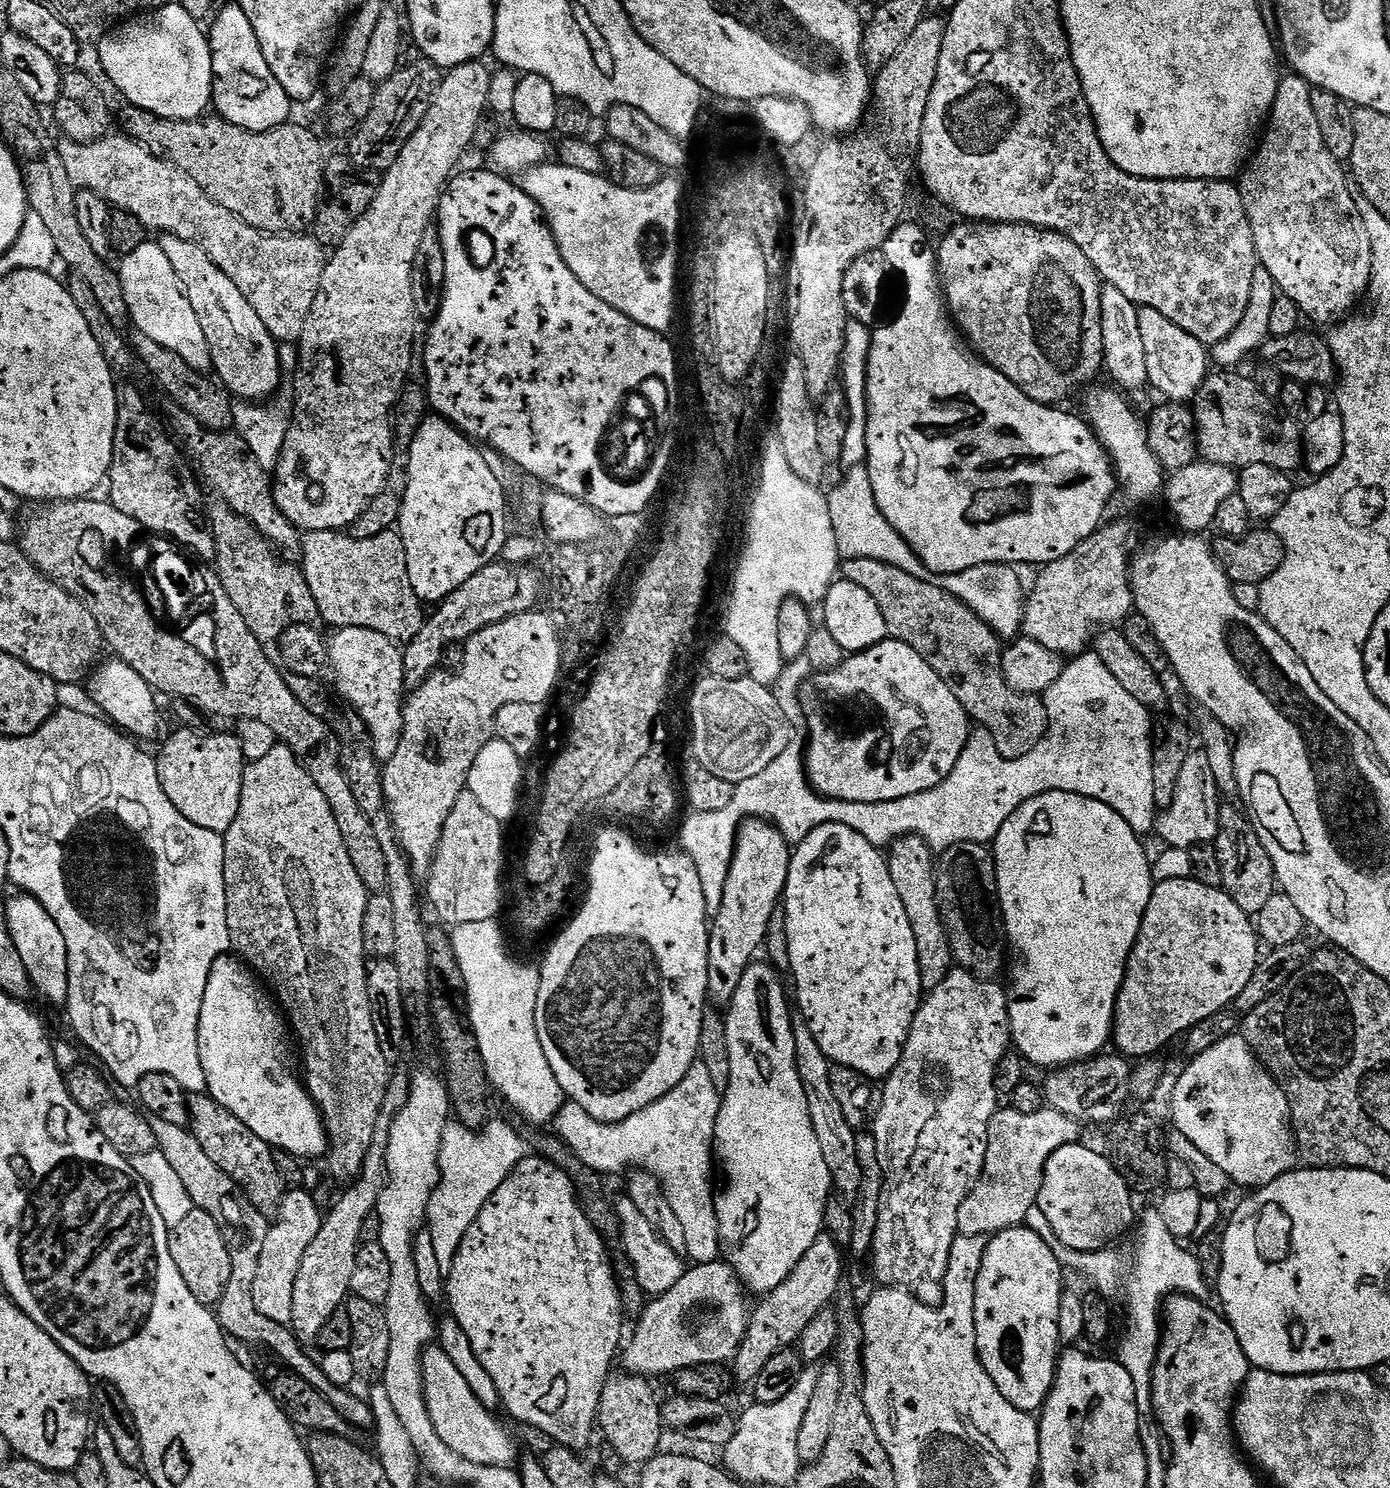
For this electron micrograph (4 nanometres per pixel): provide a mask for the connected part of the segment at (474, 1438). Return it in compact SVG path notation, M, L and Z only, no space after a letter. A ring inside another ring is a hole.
M429 1346L424 1349L424 1356L420 1360L420 1369L424 1379L426 1406L430 1418L434 1422L434 1430L438 1430L438 1438L442 1438L442 1442L446 1442L446 1446L450 1450L454 1450L454 1454L458 1454L470 1462L484 1464L488 1468L509 1467L513 1463L511 1460L516 1456L515 1442L508 1437L507 1430L495 1420L494 1417L496 1416L482 1406L482 1402L475 1396L474 1391L470 1390L466 1380L458 1372L457 1367L450 1362L450 1358L446 1356L439 1346Z

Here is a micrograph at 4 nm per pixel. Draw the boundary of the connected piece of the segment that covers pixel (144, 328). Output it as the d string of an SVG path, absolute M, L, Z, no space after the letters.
M145 242L119 262L122 294L126 294L131 327L158 342L158 346L174 350L174 354L194 366L194 370L211 373L212 359L206 334L202 334L198 314L194 314L194 306L190 306L190 298L186 298L184 287L178 282L178 274L174 274L174 266L170 266L170 258L166 258L159 243Z

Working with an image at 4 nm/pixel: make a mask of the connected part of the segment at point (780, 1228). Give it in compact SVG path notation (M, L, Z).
M753 962L748 965L748 969L742 974L742 982L738 982L738 990L734 990L734 998L731 1004L726 1009L726 1019L724 1025L726 1026L726 1042L728 1043L728 1049L730 1050L730 1086L722 1094L720 1101L720 1113L716 1119L716 1142L714 1145L714 1156L718 1161L718 1168L724 1171L724 1189L719 1189L716 1192L716 1218L718 1220L718 1230L720 1231L720 1250L723 1259L732 1267L735 1279L739 1281L745 1289L749 1288L752 1292L760 1292L759 1294L767 1294L775 1290L779 1284L784 1284L786 1278L790 1274L790 1270L794 1270L794 1266L798 1266L798 1262L802 1262L802 1254L806 1254L806 1250L810 1250L810 1246L814 1246L814 1242L821 1236L822 1229L824 1228L824 1208L828 1205L830 1199L830 1193L833 1191L832 1187L832 1175L830 1170L826 1166L826 1158L822 1158L822 1149L818 1146L818 1134L814 1134L814 1126L810 1122L810 1114L808 1113L808 1107L806 1106L806 1094L804 1093L804 1087L802 1086L802 1078L798 1078L798 1066L796 1065L796 1043L794 1042L794 1030L792 1029L792 1021L794 1014L788 1010L788 1000L790 1004L790 996L784 993L784 984L780 981L781 973L777 969L773 968L768 962Z

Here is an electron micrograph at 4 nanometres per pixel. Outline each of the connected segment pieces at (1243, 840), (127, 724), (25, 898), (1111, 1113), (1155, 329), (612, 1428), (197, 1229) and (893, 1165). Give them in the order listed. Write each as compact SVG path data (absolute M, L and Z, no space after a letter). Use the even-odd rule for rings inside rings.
M1221 807L1218 818L1220 833L1214 843L1218 866L1222 866L1224 891L1230 894L1230 898L1234 898L1234 902L1238 902L1238 906L1242 906L1244 912L1255 914L1262 910L1262 906L1266 906L1268 899L1278 890L1278 885L1274 862L1270 854L1266 854L1266 846L1262 846L1257 825L1241 812L1236 808Z
M105 659L89 675L86 681L89 698L101 708L99 711L121 732L140 742L154 739L160 732L160 708L156 705L157 693L148 685L146 678L138 674L138 670L134 670L124 660L111 659L108 661Z
M15 894L7 897L8 905L3 905L3 912L8 919L8 932L22 954L22 966L26 966L29 985L36 988L52 1004L63 1005L68 999L67 950L66 938L58 930L58 922L46 914L46 906L38 898L27 894ZM12 896L12 897L11 897Z
M1097 1054L1079 1064L1065 1064L1062 1068L1049 1071L1042 1080L1044 1103L1063 1116L1069 1116L1081 1125L1108 1124L1130 1100L1132 1068L1129 1061L1119 1054Z
M1140 308L1138 327L1140 333L1142 333L1142 346L1146 350L1146 374L1148 375L1148 384L1151 385L1151 387L1156 387L1157 390L1164 395L1161 397L1163 397L1165 401L1191 401L1193 397L1195 397L1197 390L1202 386L1202 382L1210 375L1209 349L1202 342L1198 342L1198 338L1186 334L1186 330L1182 330L1182 326L1174 326L1174 322L1170 322L1170 318L1166 318L1166 314L1158 314L1158 310Z
M613 1375L604 1384L598 1428L604 1431L609 1446L621 1456L623 1463L643 1466L659 1453L659 1436L665 1430L662 1404L659 1399L656 1401L656 1392L645 1377L623 1375Z
M193 1207L192 1212L186 1214L182 1222L178 1222L178 1226L170 1229L168 1245L170 1246L170 1258L174 1258L174 1266L178 1266L190 1294L194 1294L194 1298L198 1298L198 1302L203 1304L209 1306L219 1304L222 1294L226 1294L226 1286L230 1283L230 1250L226 1250L226 1238L222 1238L222 1230L218 1222L214 1222L214 1218L206 1214L206 1210Z
M953 970L937 988L931 989L923 997L920 1009L916 1012L914 1022L910 1026L908 1041L904 1047L898 1066L883 1081L880 1094L880 1108L876 1119L870 1125L870 1135L876 1140L875 1162L882 1164L885 1171L884 1192L881 1194L878 1210L877 1229L874 1230L873 1246L870 1253L872 1272L876 1275L876 1284L889 1288L903 1288L921 1300L924 1304L939 1305L944 1299L944 1276L948 1272L948 1259L952 1253L952 1244L958 1235L958 1210L962 1202L972 1192L977 1180L980 1179L986 1150L988 1149L988 1133L992 1127L992 1116L998 1110L995 1092L995 1072L1000 1059L1010 1048L1010 1029L1008 1027L1008 994L999 983L980 980L977 976L963 970Z

